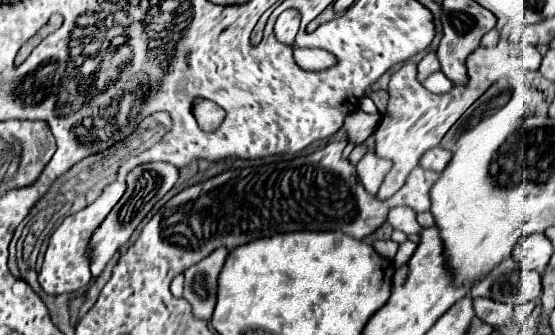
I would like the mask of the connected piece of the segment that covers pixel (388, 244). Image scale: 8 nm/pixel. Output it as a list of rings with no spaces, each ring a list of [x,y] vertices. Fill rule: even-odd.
[[[379,239],[373,243],[373,249],[381,255],[381,257],[387,257],[387,259],[395,259],[395,253],[397,253],[397,243],[391,241],[391,239]]]

